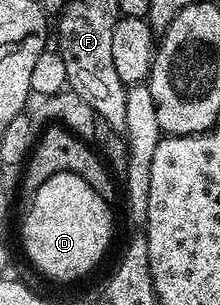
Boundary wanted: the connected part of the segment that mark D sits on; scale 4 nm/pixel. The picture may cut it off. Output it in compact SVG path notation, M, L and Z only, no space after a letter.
M60 172L52 180L44 180L31 198L34 199L22 222L22 246L27 260L54 282L74 282L96 269L114 234L111 203L101 198L88 180L72 172Z

